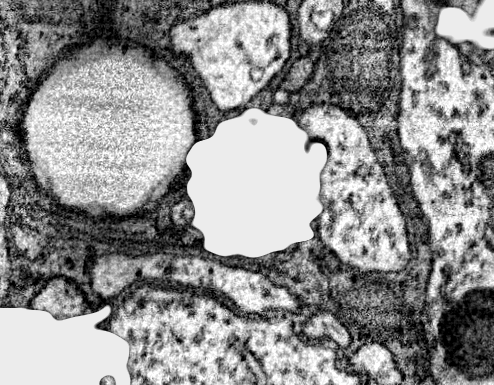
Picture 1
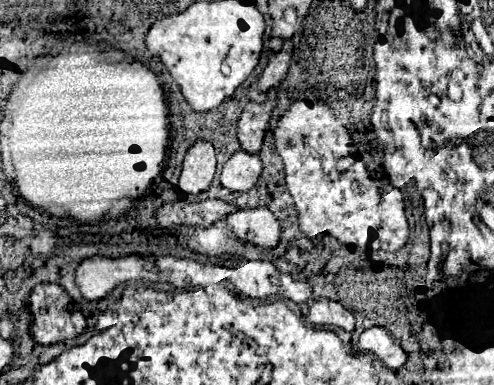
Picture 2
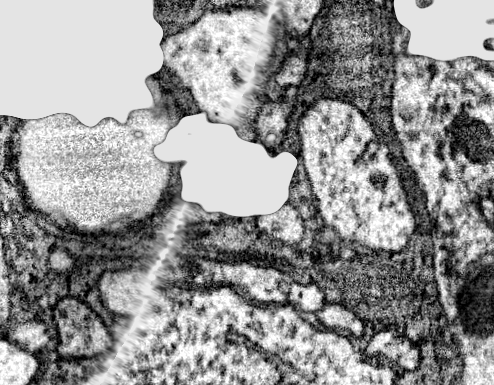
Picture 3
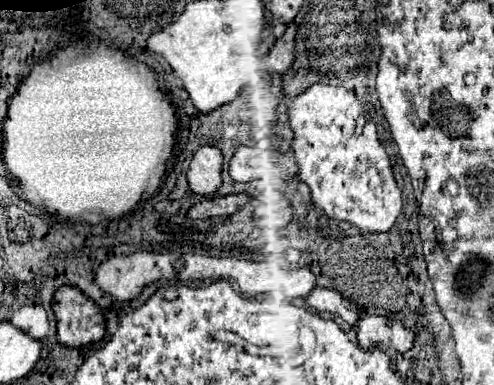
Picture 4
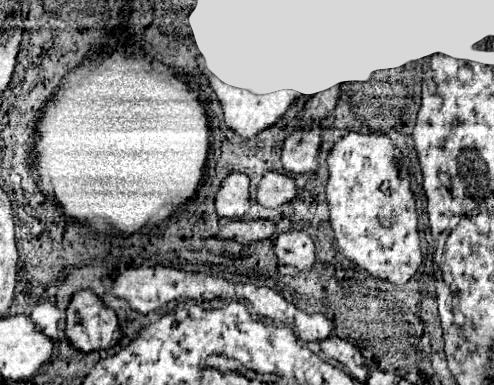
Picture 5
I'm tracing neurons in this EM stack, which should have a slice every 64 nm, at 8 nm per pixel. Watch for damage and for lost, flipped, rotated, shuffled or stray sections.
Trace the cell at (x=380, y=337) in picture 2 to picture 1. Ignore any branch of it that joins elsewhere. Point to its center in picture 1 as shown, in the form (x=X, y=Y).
(x=375, y=359)

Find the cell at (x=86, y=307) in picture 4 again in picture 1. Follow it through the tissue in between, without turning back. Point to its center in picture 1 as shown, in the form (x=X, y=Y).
(x=60, y=312)

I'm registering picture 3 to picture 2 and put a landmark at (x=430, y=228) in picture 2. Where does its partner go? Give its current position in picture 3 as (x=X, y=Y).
(x=432, y=225)

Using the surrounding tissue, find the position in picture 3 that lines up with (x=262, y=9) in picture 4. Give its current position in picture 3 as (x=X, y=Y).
(x=279, y=25)

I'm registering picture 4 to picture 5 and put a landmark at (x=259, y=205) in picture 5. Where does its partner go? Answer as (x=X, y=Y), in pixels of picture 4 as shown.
(x=236, y=180)

